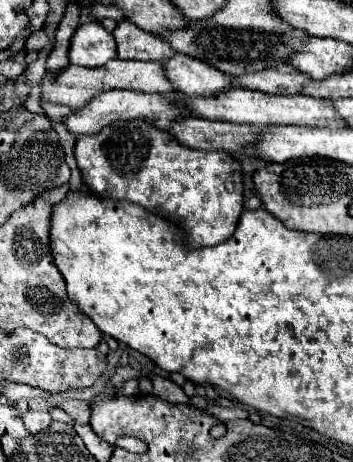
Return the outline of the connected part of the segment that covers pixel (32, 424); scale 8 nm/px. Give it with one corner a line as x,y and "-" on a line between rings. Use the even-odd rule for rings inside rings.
28,409
26,413
20,415
24,427
30,431
30,433
40,433
42,429
46,429
50,425
50,415
48,411
38,411
38,409

